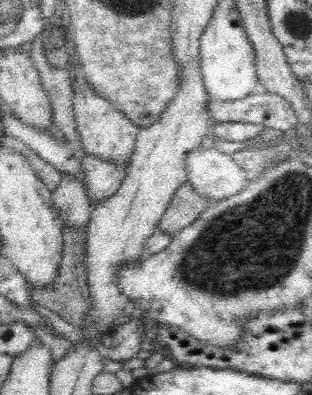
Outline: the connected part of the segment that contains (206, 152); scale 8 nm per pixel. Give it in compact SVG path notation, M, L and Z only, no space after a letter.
M206 145L186 156L186 182L210 203L239 194L249 181L245 172L230 154Z

